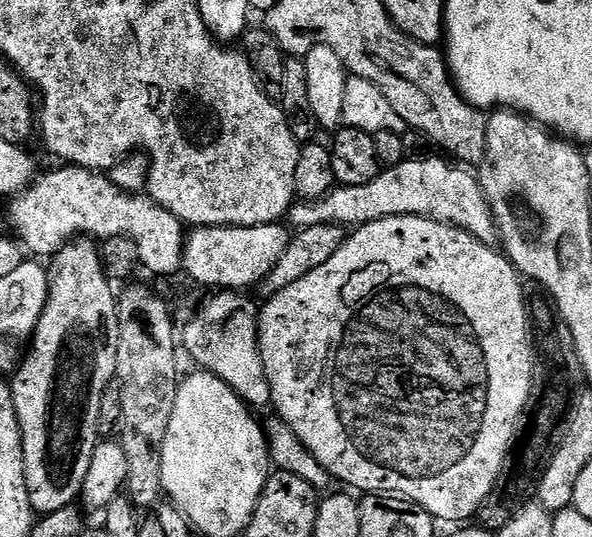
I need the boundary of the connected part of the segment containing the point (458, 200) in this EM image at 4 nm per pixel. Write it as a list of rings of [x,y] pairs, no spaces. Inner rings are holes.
[[[412,157],[409,161],[400,161],[397,165],[385,168],[370,183],[361,185],[340,185],[332,190],[327,197],[319,199],[304,199],[293,204],[290,218],[296,224],[297,230],[315,225],[342,225],[345,227],[359,227],[369,225],[378,219],[387,217],[418,217],[427,215],[445,223],[459,223],[469,231],[484,235],[488,228],[494,225],[494,218],[489,210],[488,198],[482,188],[482,181],[463,164],[455,160],[443,161],[440,157]]]

